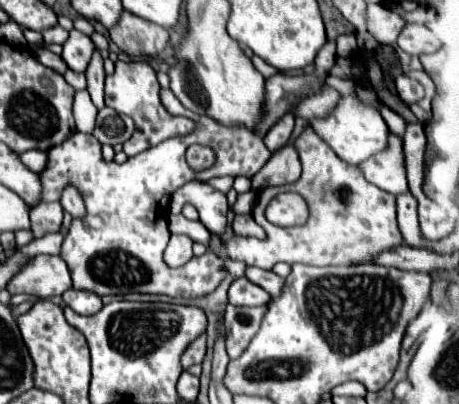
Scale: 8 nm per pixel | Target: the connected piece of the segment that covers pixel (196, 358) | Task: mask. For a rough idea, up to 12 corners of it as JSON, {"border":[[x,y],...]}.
{"border":[[207,336],[187,348],[181,360],[183,370],[201,364],[207,352]]}

